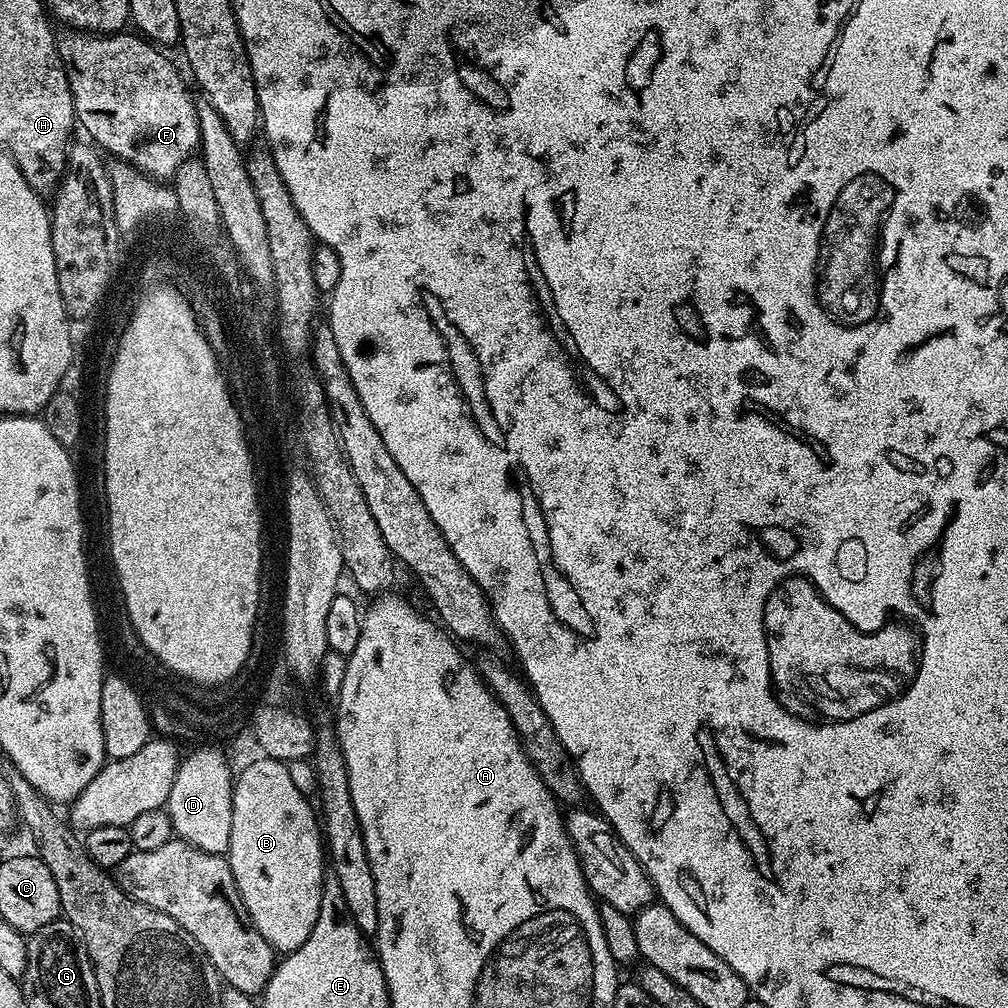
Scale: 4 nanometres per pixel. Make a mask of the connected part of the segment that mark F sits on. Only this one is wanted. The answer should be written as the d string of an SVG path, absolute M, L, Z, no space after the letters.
M79 30L65 33L58 43L74 98L77 125L84 127L93 136L91 139L105 153L116 156L117 161L132 164L157 182L171 181L179 167L193 159L201 147L197 101L188 93L189 81L180 77L179 70L157 45L139 34L128 30L111 34Z

